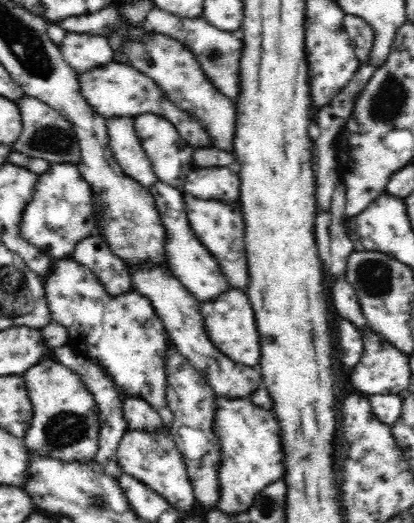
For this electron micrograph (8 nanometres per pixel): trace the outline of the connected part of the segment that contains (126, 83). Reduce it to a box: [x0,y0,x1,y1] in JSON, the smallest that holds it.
[78,61,210,147]

